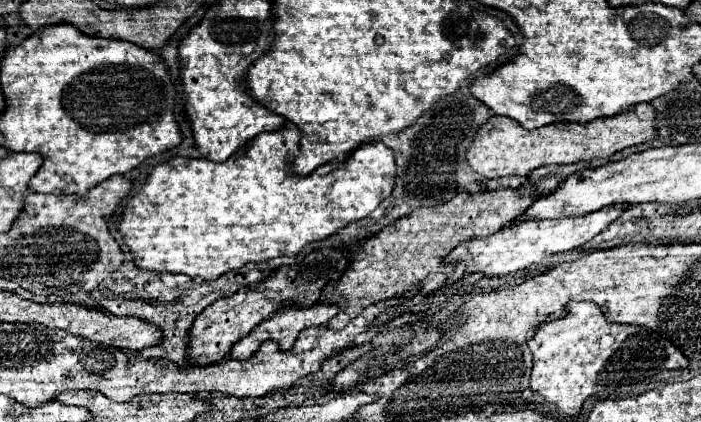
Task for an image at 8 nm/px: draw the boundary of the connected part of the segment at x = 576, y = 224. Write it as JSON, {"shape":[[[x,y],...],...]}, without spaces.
{"shape":[[[625,207],[601,209],[583,217],[567,217],[567,219],[547,219],[547,221],[523,221],[523,225],[515,225],[515,229],[503,227],[501,231],[485,237],[471,239],[459,245],[451,255],[445,257],[445,263],[451,263],[455,269],[465,269],[467,273],[481,273],[483,277],[509,277],[515,275],[539,261],[547,255],[565,253],[575,247],[585,245],[597,233],[601,233],[613,219],[621,215]]]}

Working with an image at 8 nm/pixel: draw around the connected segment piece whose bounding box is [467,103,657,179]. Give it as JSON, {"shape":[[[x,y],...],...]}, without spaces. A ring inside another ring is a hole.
{"shape":[[[651,103],[635,105],[619,117],[595,119],[591,123],[551,123],[527,131],[515,119],[493,115],[477,133],[471,149],[467,151],[467,163],[481,173],[483,177],[505,177],[505,175],[527,175],[529,171],[553,165],[553,163],[575,163],[589,161],[593,157],[611,157],[613,153],[631,147],[649,143],[657,137],[657,113]]]}

